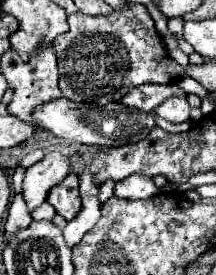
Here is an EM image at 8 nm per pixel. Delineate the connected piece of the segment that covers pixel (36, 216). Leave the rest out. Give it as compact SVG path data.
M47 201L42 203L40 207L36 208L32 212L32 218L36 221L41 220L51 220L56 215L56 211L52 205L50 205Z

